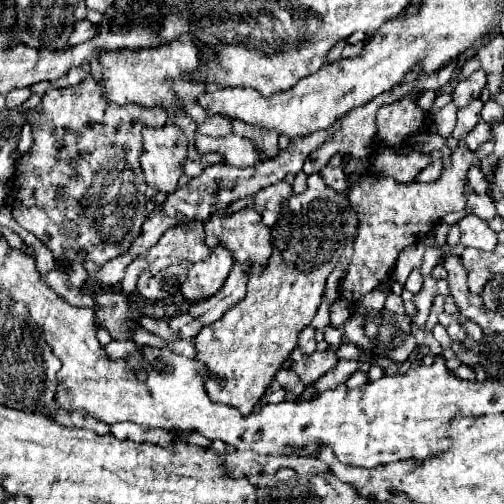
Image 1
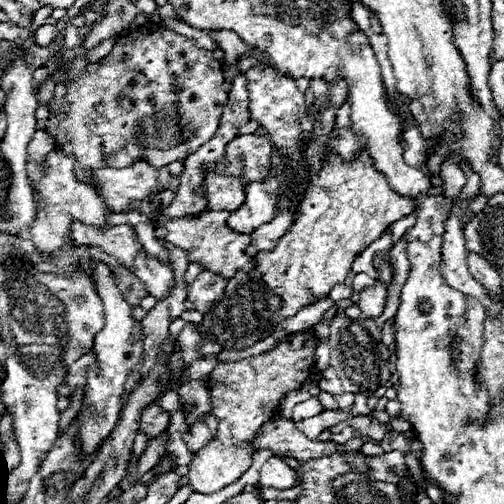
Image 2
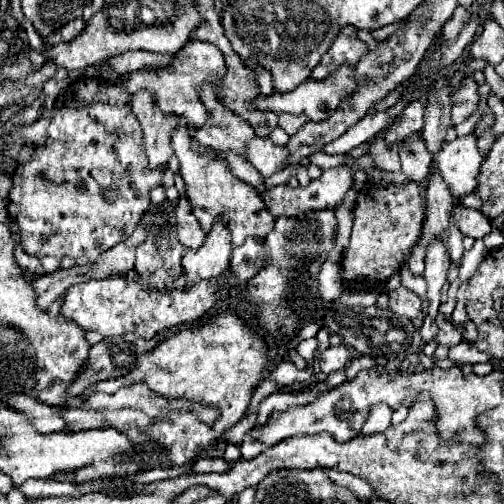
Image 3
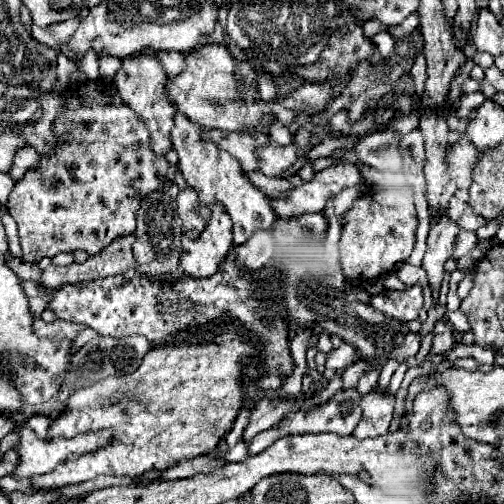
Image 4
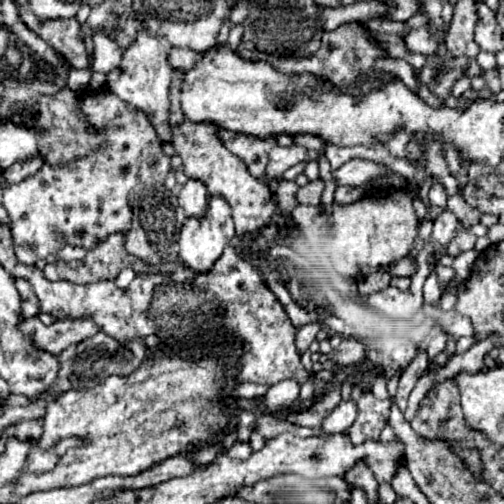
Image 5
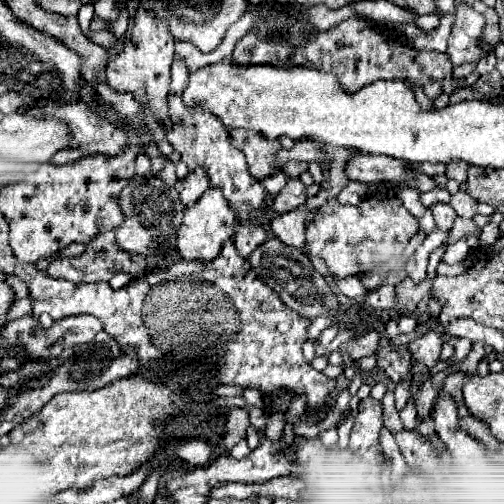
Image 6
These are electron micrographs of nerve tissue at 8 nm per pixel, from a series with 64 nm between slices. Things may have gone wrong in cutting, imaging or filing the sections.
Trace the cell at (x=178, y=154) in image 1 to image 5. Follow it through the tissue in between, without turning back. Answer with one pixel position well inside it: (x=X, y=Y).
(x=144, y=78)

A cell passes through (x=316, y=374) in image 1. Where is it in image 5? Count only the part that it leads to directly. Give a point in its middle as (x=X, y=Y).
(x=349, y=353)

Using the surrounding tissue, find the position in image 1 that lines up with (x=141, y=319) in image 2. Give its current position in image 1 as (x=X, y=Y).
(x=294, y=130)

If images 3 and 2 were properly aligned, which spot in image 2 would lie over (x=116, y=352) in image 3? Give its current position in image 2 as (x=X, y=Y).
(x=319, y=97)

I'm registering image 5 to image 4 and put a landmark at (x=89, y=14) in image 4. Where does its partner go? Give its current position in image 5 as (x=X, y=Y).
(x=89, y=14)

